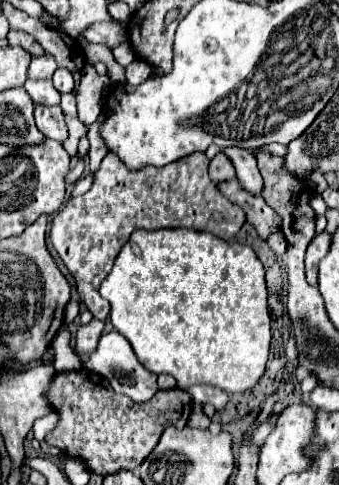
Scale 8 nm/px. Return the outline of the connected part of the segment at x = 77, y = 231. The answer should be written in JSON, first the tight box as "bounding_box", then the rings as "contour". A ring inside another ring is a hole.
{"bounding_box":[50,153,246,321],"contour":[[[108,153],[102,159],[100,169],[94,173],[90,191],[72,197],[64,209],[56,213],[50,227],[50,241],[76,279],[80,299],[96,319],[104,321],[110,313],[110,305],[98,289],[134,229],[190,227],[196,231],[210,231],[220,239],[232,239],[240,231],[246,221],[244,211],[218,193],[216,183],[208,177],[208,165],[210,159],[206,153],[192,153],[162,169],[146,165],[146,169],[130,173],[118,157]],[[212,211],[220,211],[222,221],[212,221]]]}

